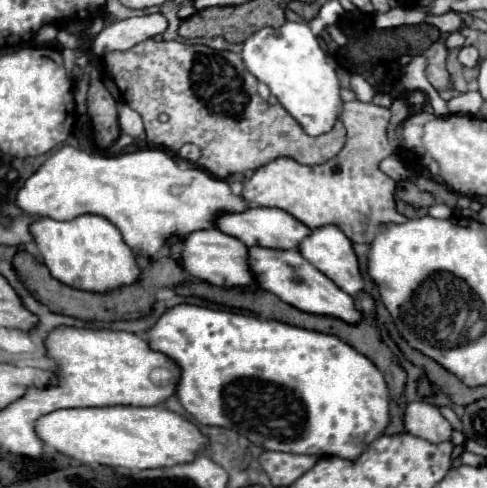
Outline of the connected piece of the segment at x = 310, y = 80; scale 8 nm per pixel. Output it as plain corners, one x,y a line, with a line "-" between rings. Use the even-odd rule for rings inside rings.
286,22
280,28
262,28
242,44
240,54
246,68
270,88
270,92
298,120
306,134
320,136
332,130
342,104
336,62
324,54
308,24

